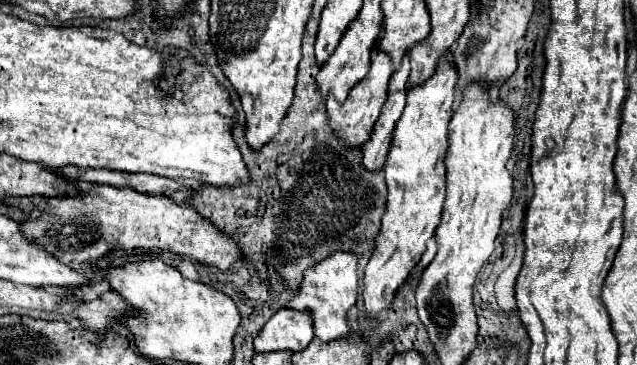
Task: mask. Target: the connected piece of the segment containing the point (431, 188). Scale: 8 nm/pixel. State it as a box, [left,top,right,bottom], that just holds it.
[362,59,456,325]

